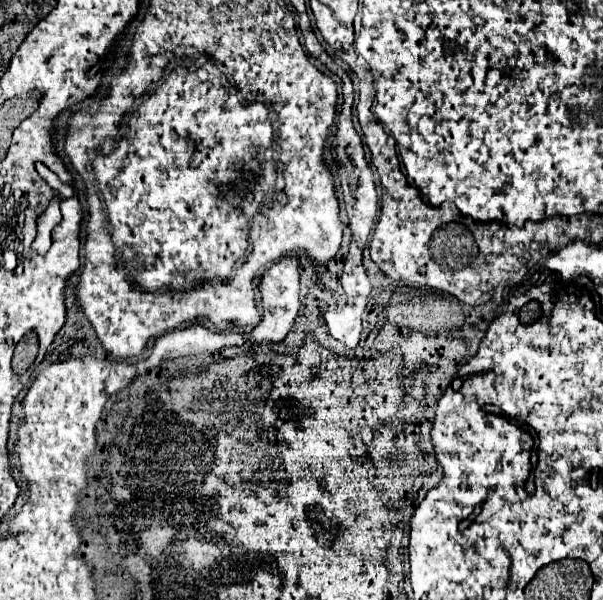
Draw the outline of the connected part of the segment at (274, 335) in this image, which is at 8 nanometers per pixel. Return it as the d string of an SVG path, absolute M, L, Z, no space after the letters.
M287 256L279 262L275 262L261 278L259 282L259 292L261 292L261 308L263 316L261 322L253 328L255 340L269 340L269 342L281 342L289 330L293 328L293 320L299 310L299 278L301 278L301 268L299 268L299 258Z

